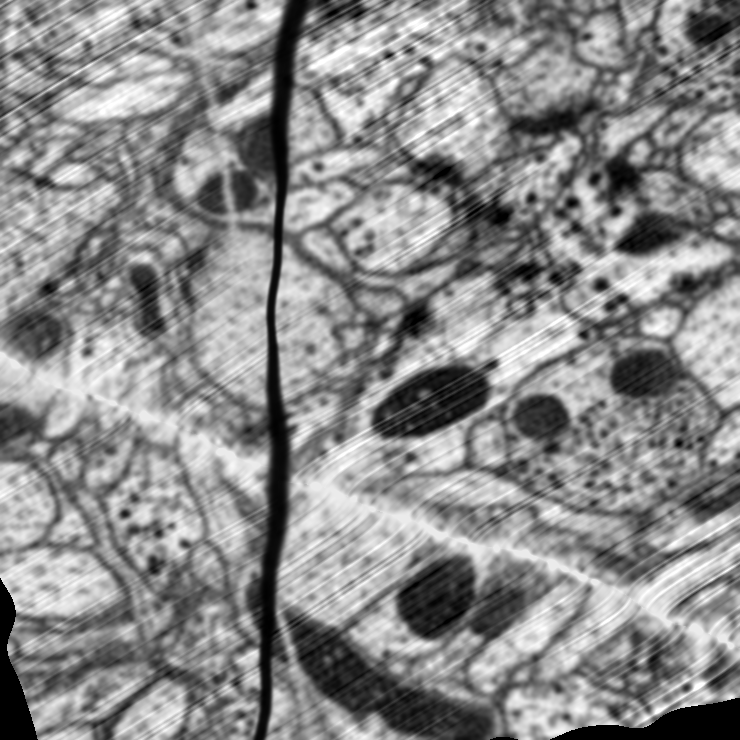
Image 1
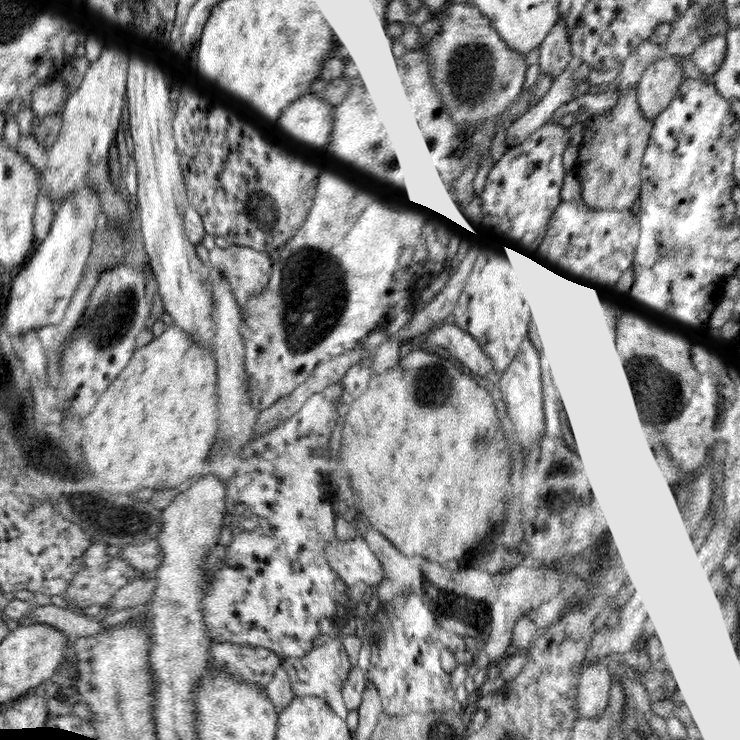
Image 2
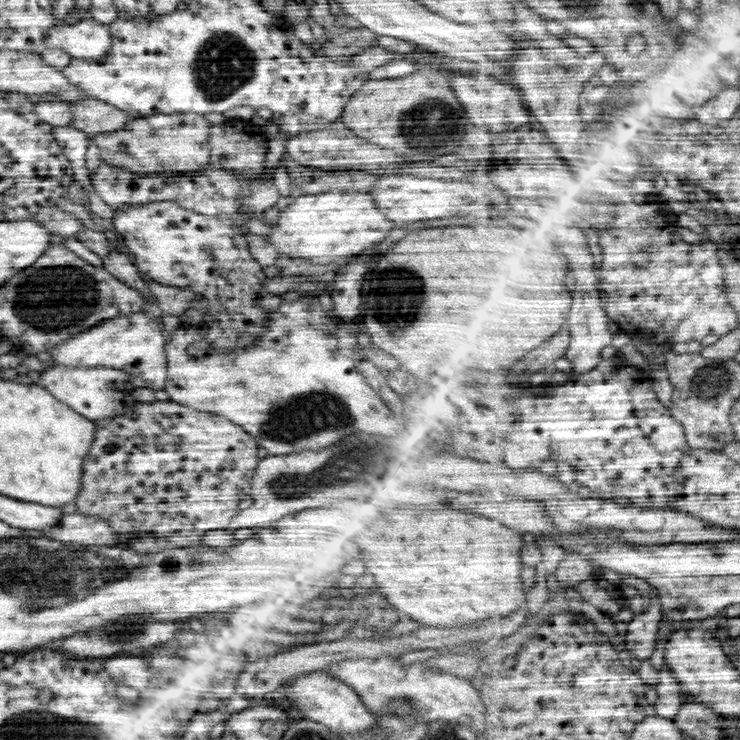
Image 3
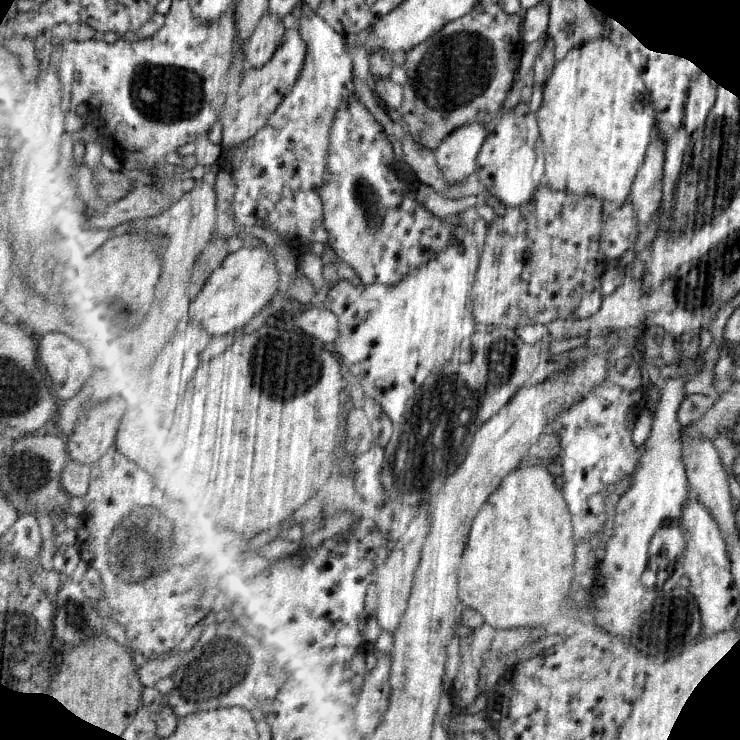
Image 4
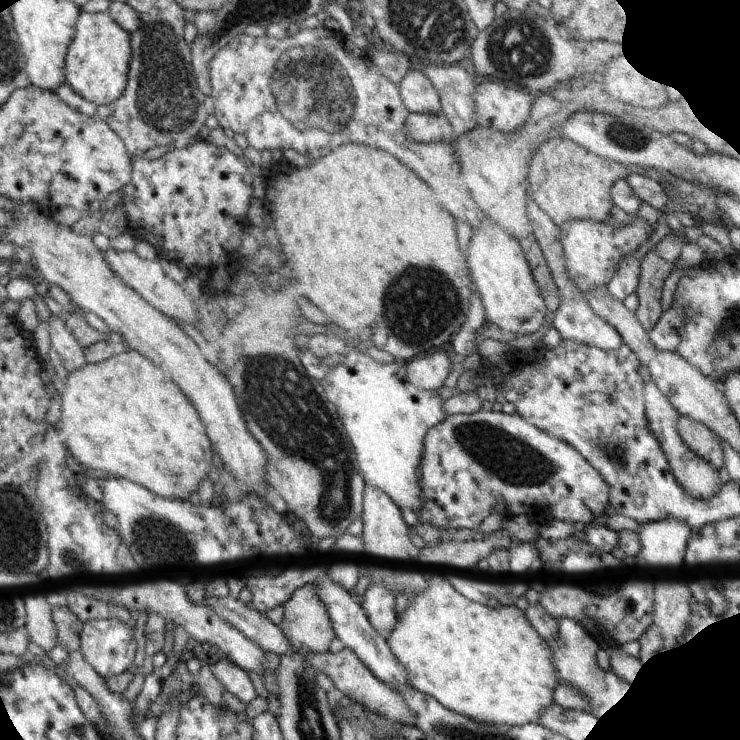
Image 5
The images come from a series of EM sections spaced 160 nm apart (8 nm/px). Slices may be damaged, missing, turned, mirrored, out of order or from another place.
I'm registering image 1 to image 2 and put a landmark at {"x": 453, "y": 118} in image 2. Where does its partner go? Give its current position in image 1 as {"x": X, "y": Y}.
{"x": 615, "y": 243}

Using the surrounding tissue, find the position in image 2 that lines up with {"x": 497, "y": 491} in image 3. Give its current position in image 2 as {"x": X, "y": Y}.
{"x": 218, "y": 467}

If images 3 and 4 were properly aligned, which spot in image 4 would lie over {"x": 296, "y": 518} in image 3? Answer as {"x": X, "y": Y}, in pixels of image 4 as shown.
{"x": 527, "y": 386}

